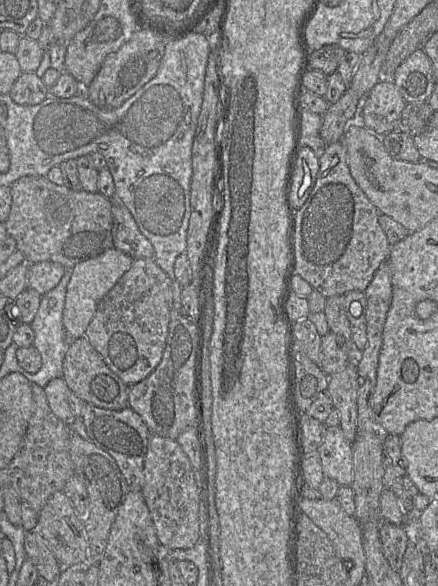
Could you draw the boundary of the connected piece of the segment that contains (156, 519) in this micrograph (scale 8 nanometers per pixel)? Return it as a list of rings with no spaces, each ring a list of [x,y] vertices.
[[[150,433],[142,495],[164,550],[187,549],[197,543],[200,538],[199,488],[190,460],[176,440]]]

